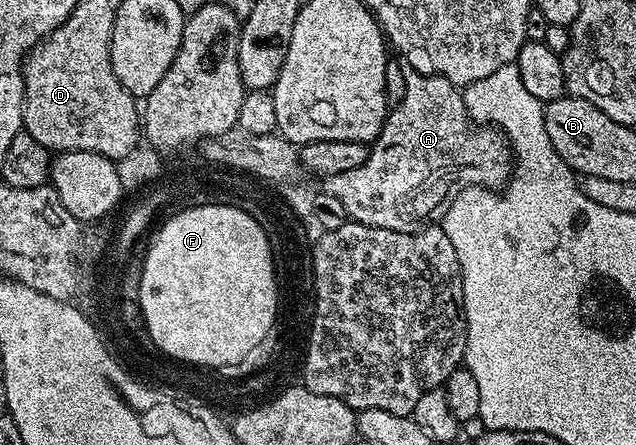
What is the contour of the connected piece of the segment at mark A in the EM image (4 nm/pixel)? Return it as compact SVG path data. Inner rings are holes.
M406 67L404 99L400 99L400 103L387 112L386 121L378 132L378 138L369 146L364 163L360 163L360 167L352 167L352 171L325 178L324 191L328 195L336 195L336 199L344 203L344 211L349 220L385 229L392 223L400 223L400 232L408 233L408 211L412 209L414 213L414 209L426 207L426 199L434 197L436 193L448 193L452 185L444 183L444 177L452 171L452 167L460 167L462 163L478 165L492 161L512 161L510 141L506 134L492 125L479 125L470 120L459 86L443 77Z

